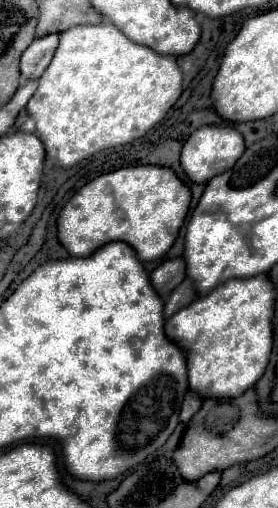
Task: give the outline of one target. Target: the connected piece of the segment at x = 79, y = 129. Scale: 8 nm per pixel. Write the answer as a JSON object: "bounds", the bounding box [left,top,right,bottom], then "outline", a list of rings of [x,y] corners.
{"bounds":[26,22,182,168],"outline":[[[112,22],[80,24],[62,32],[58,50],[40,76],[38,88],[26,108],[30,116],[36,118],[36,134],[46,146],[46,156],[56,160],[58,166],[70,168],[100,150],[122,146],[144,136],[168,114],[180,94],[182,70],[176,64],[176,56],[160,54],[148,46],[132,42]]]}

